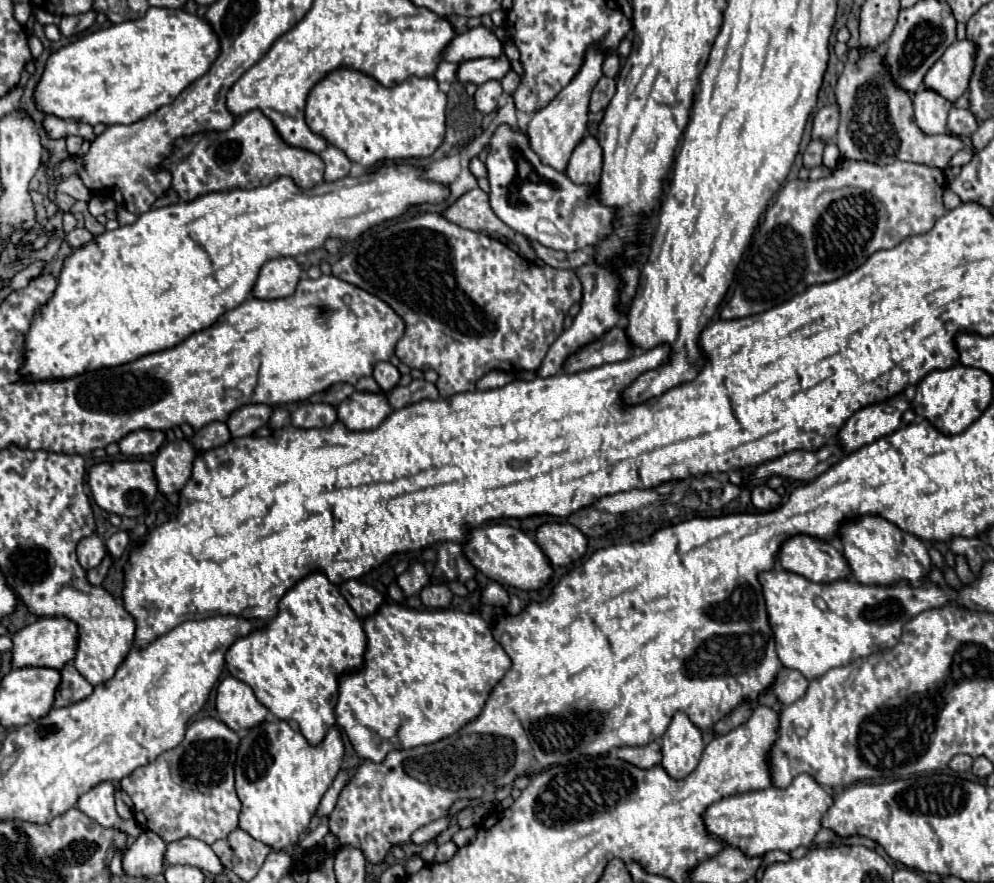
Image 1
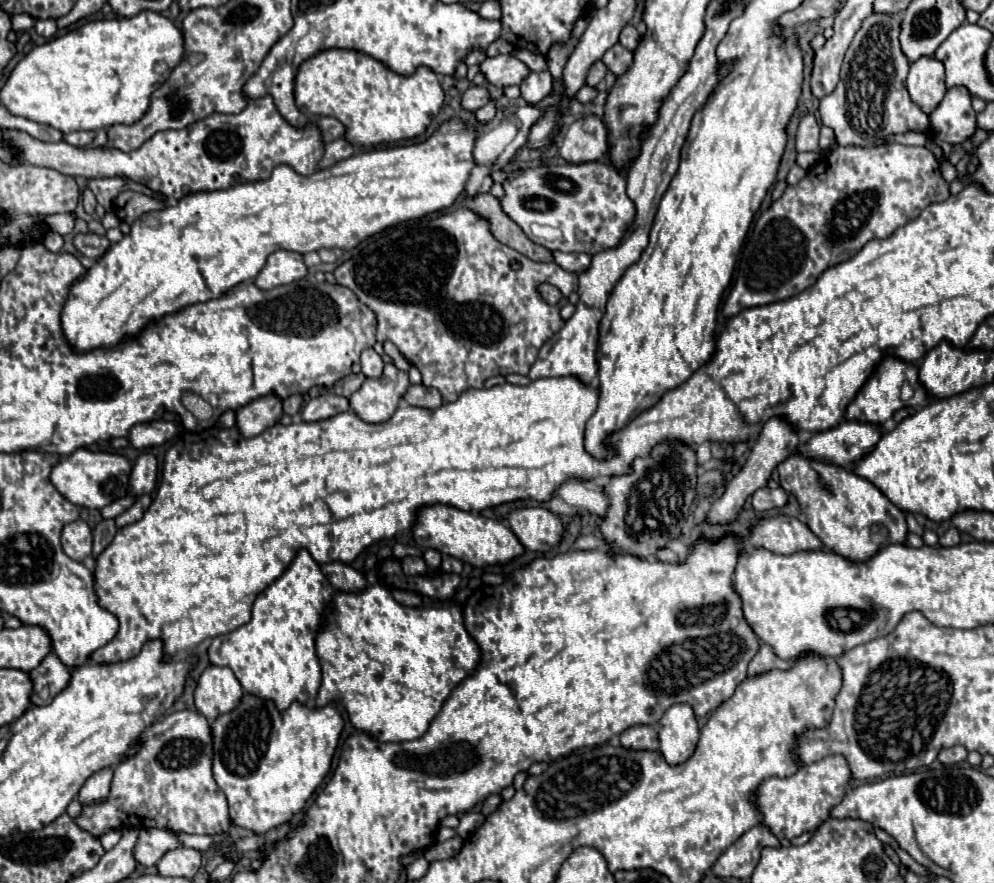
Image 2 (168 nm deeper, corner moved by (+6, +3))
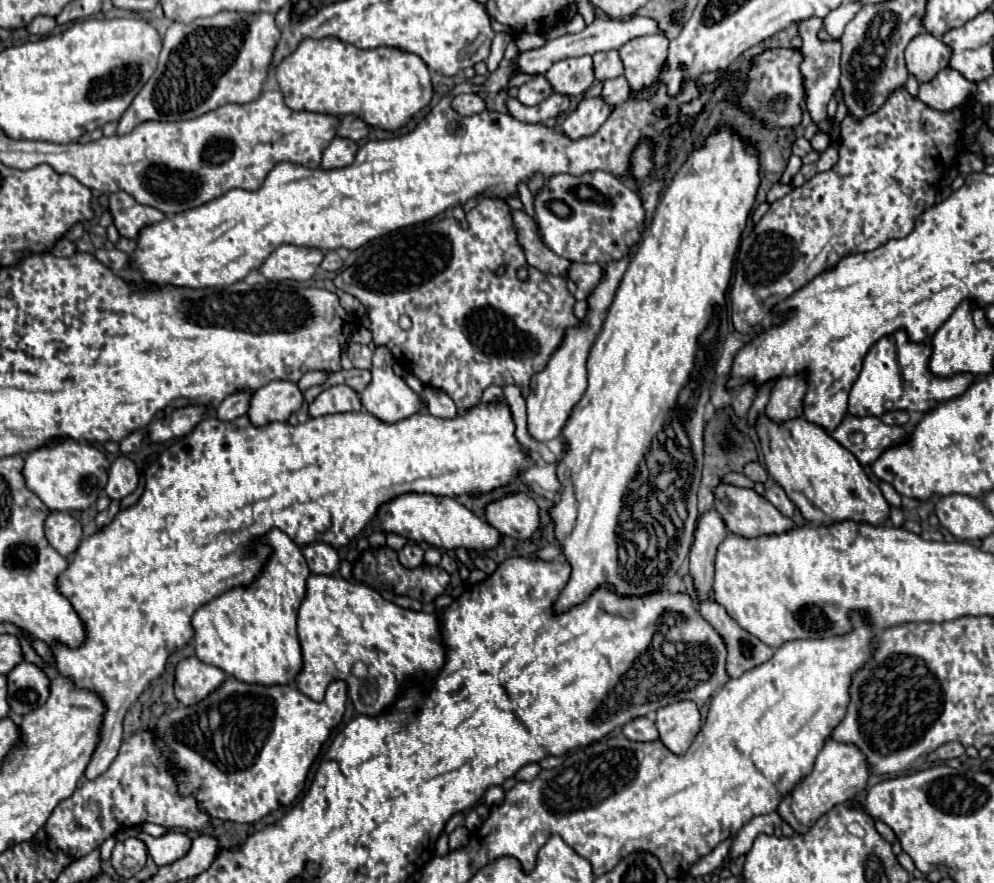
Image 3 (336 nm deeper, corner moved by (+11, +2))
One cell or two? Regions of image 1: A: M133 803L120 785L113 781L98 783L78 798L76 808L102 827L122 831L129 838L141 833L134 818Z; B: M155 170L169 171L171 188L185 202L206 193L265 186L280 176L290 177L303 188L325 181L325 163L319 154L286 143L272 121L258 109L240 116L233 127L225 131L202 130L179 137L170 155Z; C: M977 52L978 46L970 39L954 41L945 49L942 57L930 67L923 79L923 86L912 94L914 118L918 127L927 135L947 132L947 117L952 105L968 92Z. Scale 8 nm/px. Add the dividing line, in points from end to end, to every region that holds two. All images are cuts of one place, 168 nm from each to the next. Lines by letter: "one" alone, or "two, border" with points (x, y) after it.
A: two, border (117, 785), (113, 792), (115, 811), (123, 818), (132, 818)
B: one
C: two, border (923, 86), (928, 86), (953, 103)

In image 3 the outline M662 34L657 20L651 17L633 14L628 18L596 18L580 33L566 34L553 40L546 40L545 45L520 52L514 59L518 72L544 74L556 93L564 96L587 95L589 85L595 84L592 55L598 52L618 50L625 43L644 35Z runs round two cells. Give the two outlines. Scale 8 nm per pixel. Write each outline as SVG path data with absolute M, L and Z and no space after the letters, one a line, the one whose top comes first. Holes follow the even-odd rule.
M633 14L628 18L596 18L584 28L580 33L566 34L553 40L546 40L545 45L531 49L530 51L520 52L514 59L514 63L518 66L518 72L527 74L545 74L555 62L571 57L582 57L584 55L595 55L598 52L618 50L625 43L632 41L637 37L644 35L662 34L657 20L651 17Z
M592 56L571 57L555 62L544 77L556 93L564 96L587 95L589 85L596 83Z

